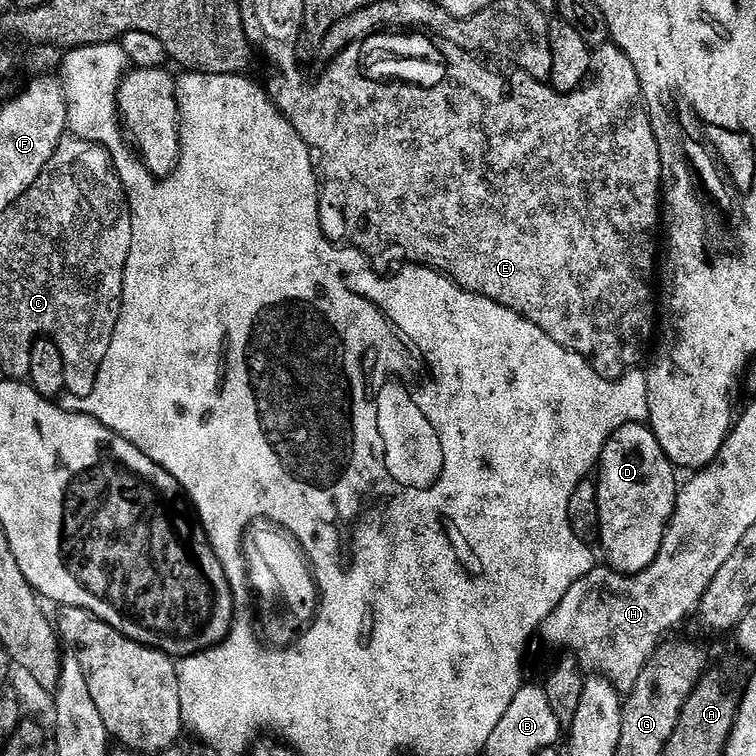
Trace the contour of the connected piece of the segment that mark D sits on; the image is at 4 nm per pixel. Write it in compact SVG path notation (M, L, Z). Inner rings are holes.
M647 423L622 426L606 442L604 453L600 455L596 480L600 515L599 547L604 548L604 556L608 559L605 560L607 567L613 572L621 572L624 576L636 576L642 570L651 568L654 558L658 558L658 550L662 546L665 534L668 533L668 523L672 521L676 509L676 475L677 469L662 450L658 438Z

